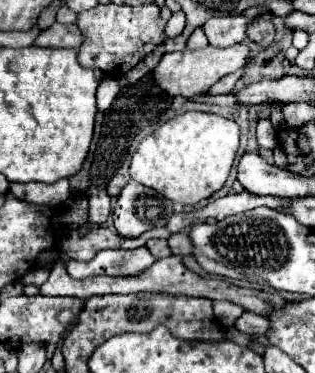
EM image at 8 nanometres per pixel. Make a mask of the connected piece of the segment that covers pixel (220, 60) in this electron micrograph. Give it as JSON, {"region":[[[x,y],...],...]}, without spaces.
{"region":[[[233,44],[229,48],[215,48],[205,46],[199,50],[183,50],[183,52],[171,52],[161,58],[161,62],[155,66],[153,76],[159,82],[159,86],[171,94],[171,96],[197,96],[205,94],[207,88],[211,88],[219,78],[243,68],[249,60],[249,46],[247,44]]]}

